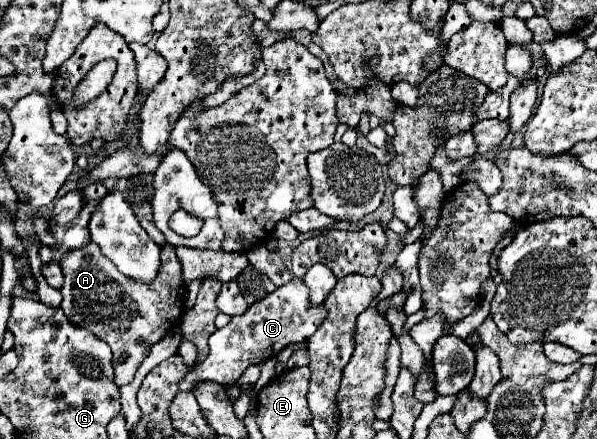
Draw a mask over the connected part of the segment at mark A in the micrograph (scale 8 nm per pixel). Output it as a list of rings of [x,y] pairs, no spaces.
[[[93,241],[81,249],[67,251],[61,257],[61,269],[65,275],[65,285],[61,289],[61,309],[65,317],[73,325],[89,329],[95,337],[103,339],[111,347],[115,385],[121,387],[131,383],[135,371],[149,355],[151,347],[169,331],[177,329],[185,313],[187,287],[175,247],[165,245],[161,249],[161,273],[149,285],[137,285],[137,281],[129,281],[129,277],[119,273],[113,261],[109,261]]]

